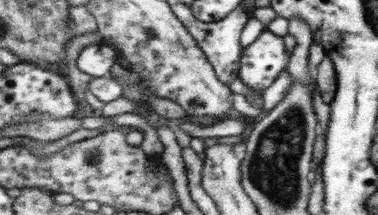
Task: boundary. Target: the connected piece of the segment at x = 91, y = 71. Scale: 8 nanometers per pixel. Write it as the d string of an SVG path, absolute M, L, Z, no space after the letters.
M107 43L87 46L77 59L80 71L92 77L108 76L113 68L117 53Z

